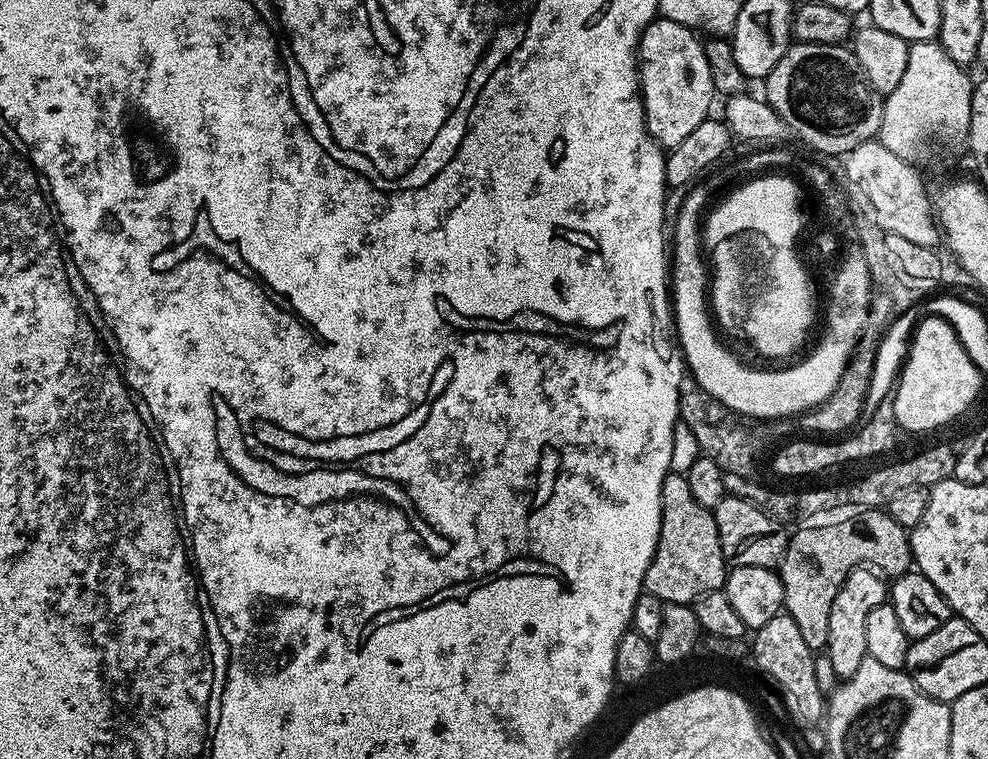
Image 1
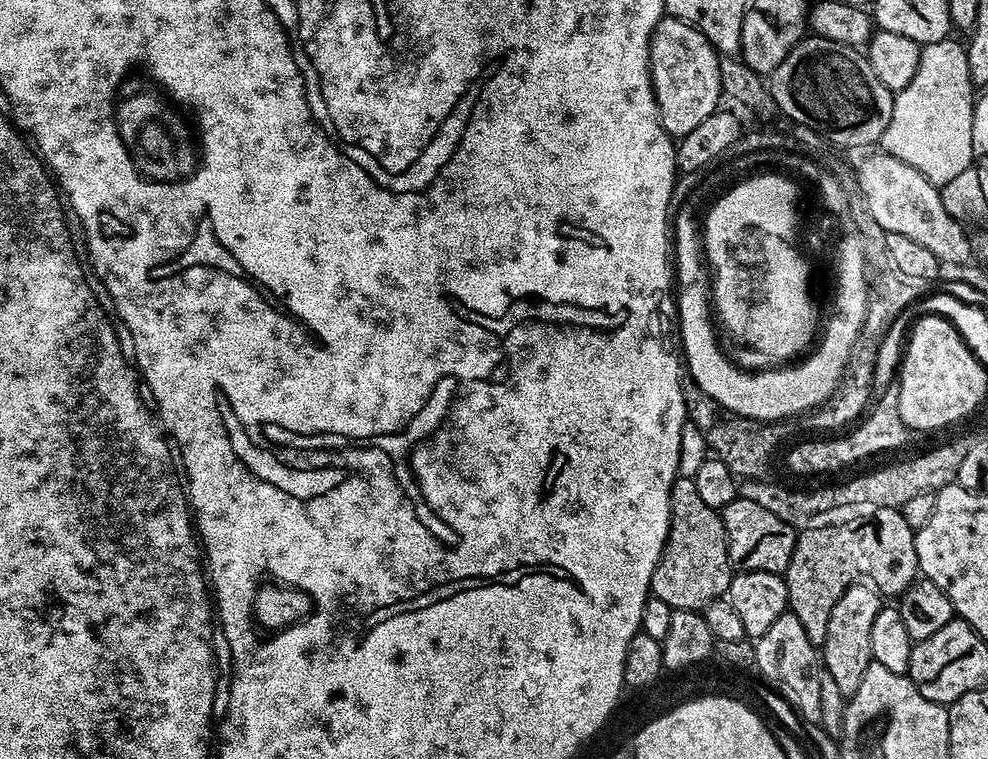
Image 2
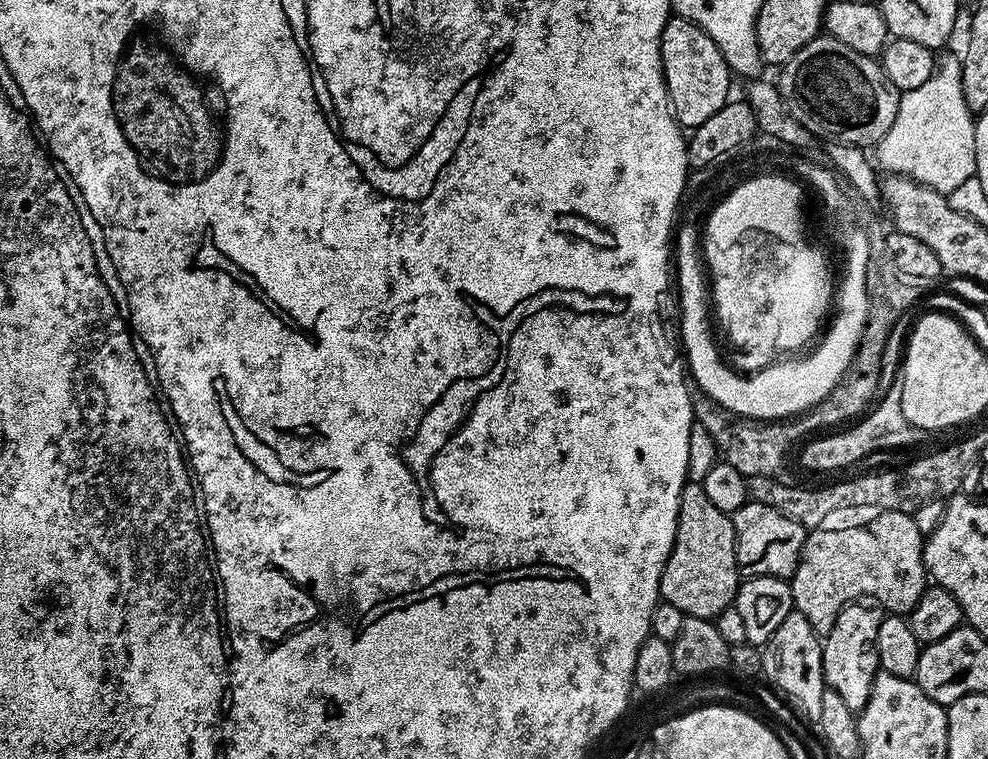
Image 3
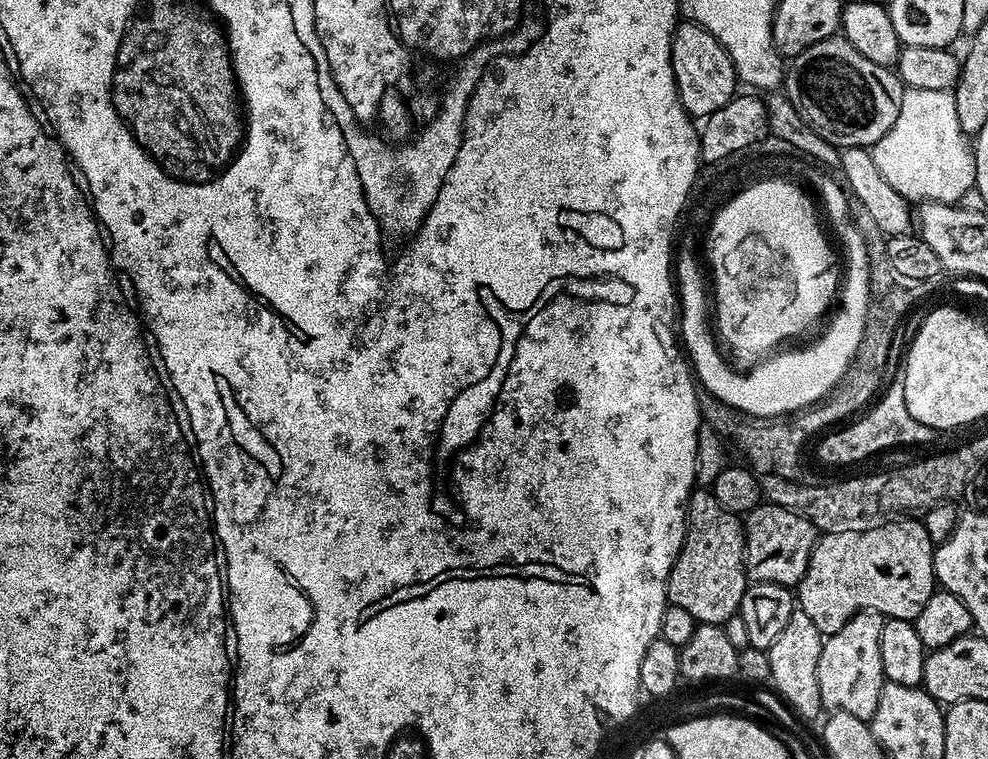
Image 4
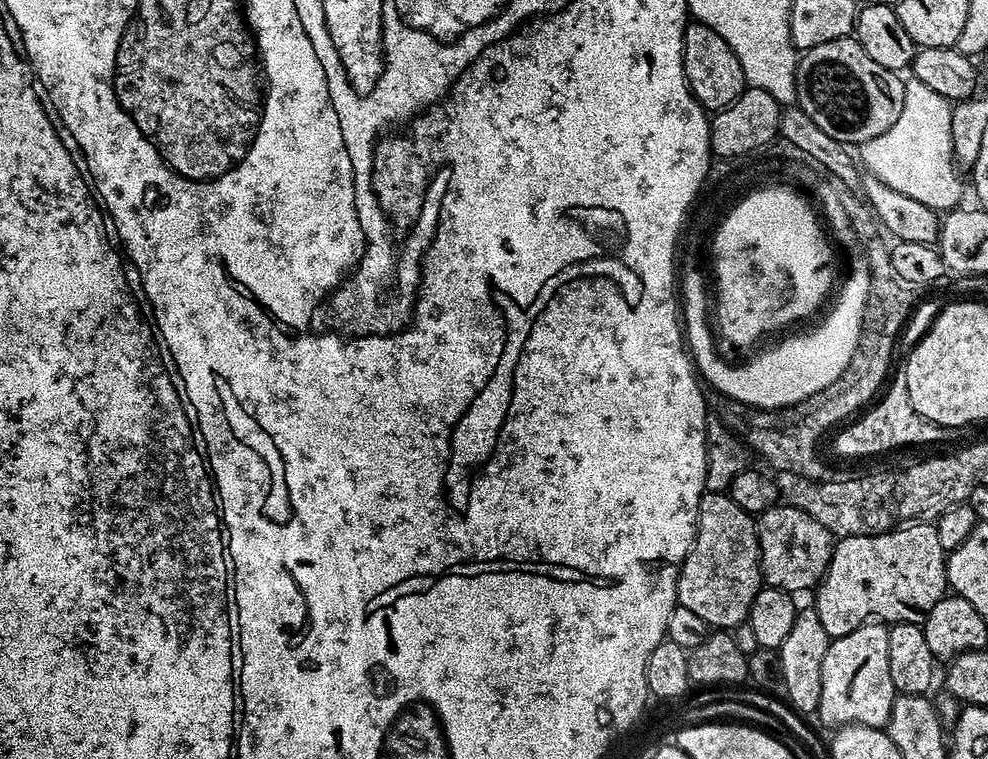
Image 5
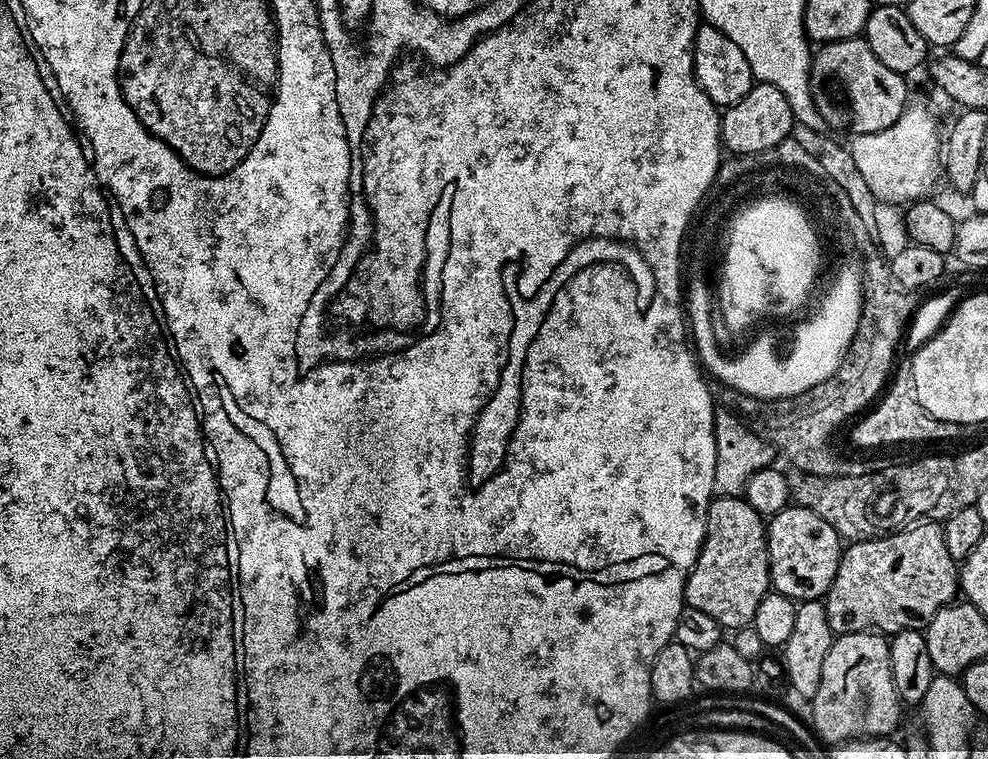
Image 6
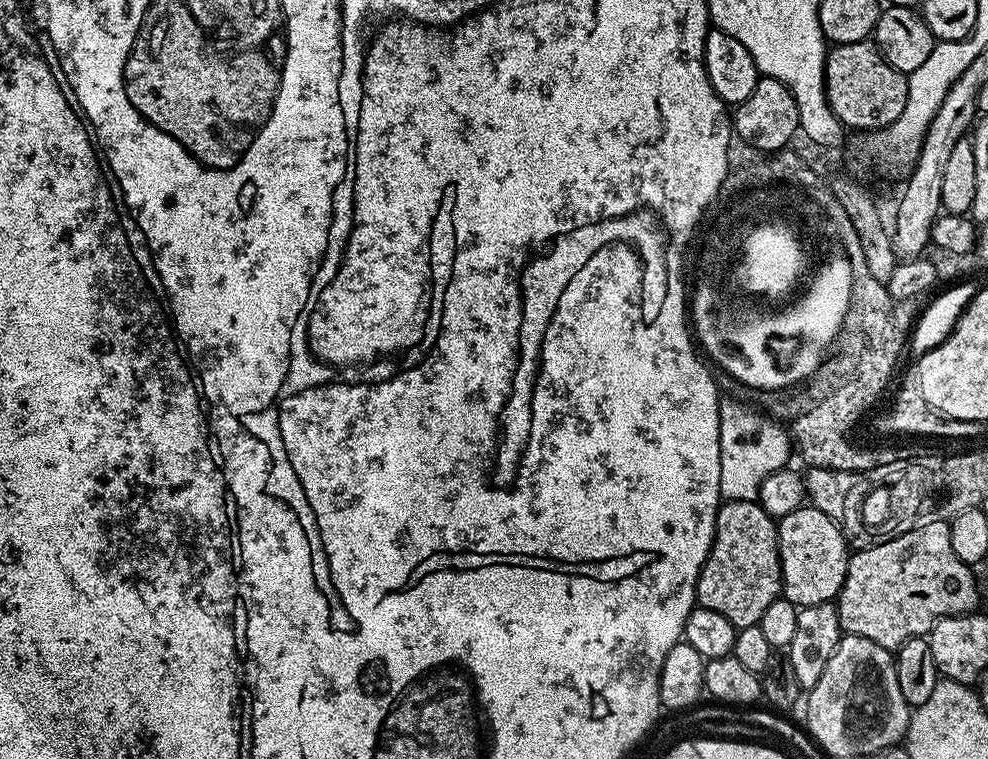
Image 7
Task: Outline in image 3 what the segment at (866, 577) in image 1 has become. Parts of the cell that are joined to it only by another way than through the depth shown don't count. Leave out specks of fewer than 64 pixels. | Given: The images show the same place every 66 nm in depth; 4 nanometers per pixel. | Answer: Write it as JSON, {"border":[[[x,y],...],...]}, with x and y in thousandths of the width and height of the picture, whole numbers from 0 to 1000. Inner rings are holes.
{"border":[[[863,793],[857,796],[848,809],[844,825],[833,839],[832,883],[837,905],[845,909],[852,918],[852,925],[864,935],[877,930],[881,920],[883,900],[891,880],[891,868],[887,855],[889,825],[893,816],[893,806],[886,794]]]}

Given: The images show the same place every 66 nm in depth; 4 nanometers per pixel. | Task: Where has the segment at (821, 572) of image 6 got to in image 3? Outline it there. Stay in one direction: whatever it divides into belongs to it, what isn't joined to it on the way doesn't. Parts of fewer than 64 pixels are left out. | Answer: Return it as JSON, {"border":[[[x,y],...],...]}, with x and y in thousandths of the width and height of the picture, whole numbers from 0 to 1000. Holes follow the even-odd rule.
{"border":[[[758,657],[745,675],[740,676],[745,705],[745,746],[750,760],[786,759],[789,764],[798,764],[810,739],[816,697],[804,682],[796,682],[796,677],[787,677],[783,667],[775,667],[771,661]]]}

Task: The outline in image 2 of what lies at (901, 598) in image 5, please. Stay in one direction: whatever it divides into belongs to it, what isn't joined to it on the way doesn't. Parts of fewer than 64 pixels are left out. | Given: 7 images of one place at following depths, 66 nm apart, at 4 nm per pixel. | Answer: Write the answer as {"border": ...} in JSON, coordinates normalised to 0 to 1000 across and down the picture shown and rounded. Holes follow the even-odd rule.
{"border":[[[885,669],[876,680],[879,680],[876,685],[862,685],[859,690],[834,688],[829,693],[813,697],[806,708],[804,730],[800,735],[798,750],[791,758],[798,779],[799,802],[806,810],[808,819],[812,819],[812,826],[816,829],[816,841],[820,841],[824,850],[833,850],[836,825],[840,819],[840,804],[844,804],[844,793],[852,788],[852,783],[860,771],[867,768],[871,762],[878,762],[888,780],[896,787],[910,788],[929,762],[931,747],[927,702],[917,688],[914,673],[910,669]]]}

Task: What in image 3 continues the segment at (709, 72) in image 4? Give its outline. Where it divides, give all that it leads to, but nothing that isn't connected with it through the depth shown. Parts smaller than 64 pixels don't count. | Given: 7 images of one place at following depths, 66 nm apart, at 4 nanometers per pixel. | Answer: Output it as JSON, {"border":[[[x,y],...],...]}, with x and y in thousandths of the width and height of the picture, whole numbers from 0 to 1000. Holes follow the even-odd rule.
{"border":[[[687,18],[677,20],[670,40],[668,70],[676,132],[680,136],[681,149],[689,169],[703,171],[715,161],[715,155],[727,150],[727,145],[738,136],[737,120],[741,116],[743,95],[737,88],[737,79],[731,76],[731,66],[727,66],[723,50],[719,50],[713,37],[707,37]]]}

